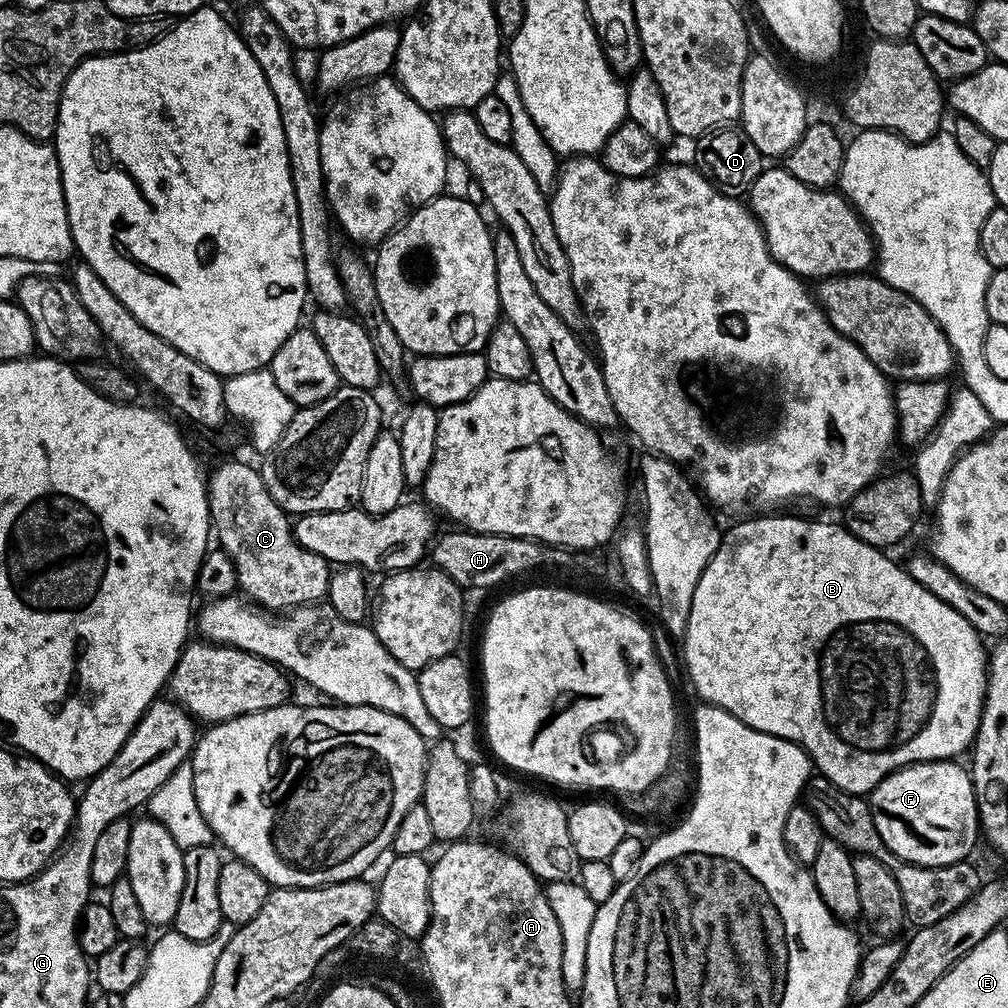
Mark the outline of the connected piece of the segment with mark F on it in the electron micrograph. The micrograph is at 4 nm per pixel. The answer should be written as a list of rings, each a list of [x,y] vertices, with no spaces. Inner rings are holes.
[[[929,760],[926,764],[909,764],[892,772],[870,793],[874,814],[874,826],[882,834],[882,842],[898,858],[911,864],[937,868],[947,864],[967,861],[976,844],[980,829],[980,815],[976,813],[976,795],[972,789],[972,778],[967,767],[952,760]]]

